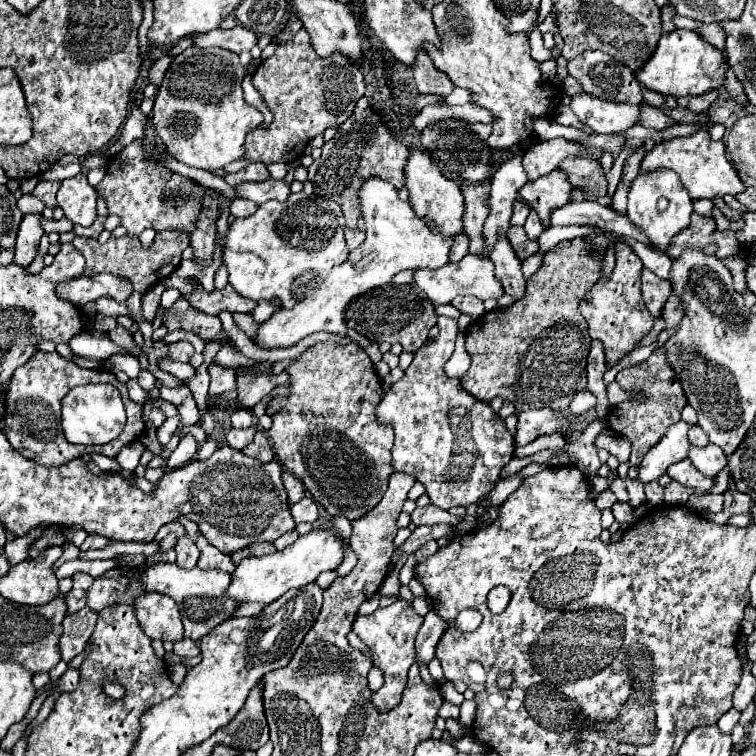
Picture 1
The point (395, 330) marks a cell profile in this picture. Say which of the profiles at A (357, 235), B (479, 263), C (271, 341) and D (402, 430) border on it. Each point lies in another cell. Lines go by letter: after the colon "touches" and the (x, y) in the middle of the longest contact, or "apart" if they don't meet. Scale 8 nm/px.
A: apart
B: touches (425, 293)
C: touches (355, 298)
D: touches (421, 346)

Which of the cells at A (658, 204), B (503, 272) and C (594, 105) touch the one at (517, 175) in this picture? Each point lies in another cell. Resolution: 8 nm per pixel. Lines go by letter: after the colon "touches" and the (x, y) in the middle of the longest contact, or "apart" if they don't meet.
A: apart
B: touches (495, 242)
C: apart

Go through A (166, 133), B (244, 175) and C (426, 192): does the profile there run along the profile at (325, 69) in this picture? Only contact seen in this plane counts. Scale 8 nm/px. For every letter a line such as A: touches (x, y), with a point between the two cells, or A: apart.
A: touches (244, 147)
B: touches (246, 165)
C: apart

